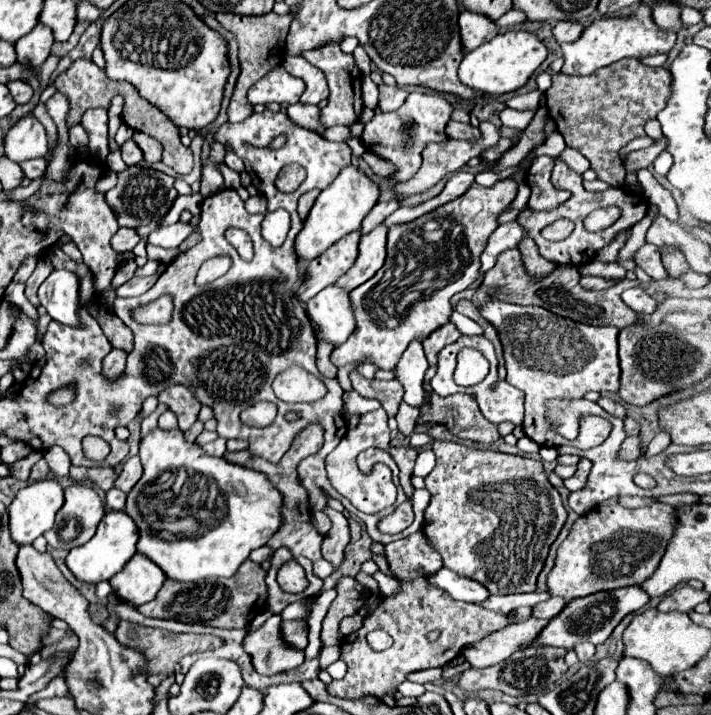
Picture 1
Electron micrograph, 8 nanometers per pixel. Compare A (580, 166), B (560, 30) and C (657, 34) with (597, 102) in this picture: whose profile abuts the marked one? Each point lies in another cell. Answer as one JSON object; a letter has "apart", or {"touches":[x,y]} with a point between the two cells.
{"A":{"touches":[580,153]},"B":"apart","C":{"touches":[599,67]}}

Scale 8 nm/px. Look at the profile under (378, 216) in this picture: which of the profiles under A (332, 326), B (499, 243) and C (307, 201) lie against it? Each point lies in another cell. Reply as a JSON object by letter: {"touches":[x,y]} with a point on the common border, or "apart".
{"A":"apart","B":"apart","C":"apart"}

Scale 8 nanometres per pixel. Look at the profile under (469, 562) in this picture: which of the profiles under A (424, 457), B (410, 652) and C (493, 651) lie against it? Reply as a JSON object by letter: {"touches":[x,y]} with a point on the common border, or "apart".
{"A":{"touches":[435,462]},"B":{"touches":[434,546]},"C":"apart"}

